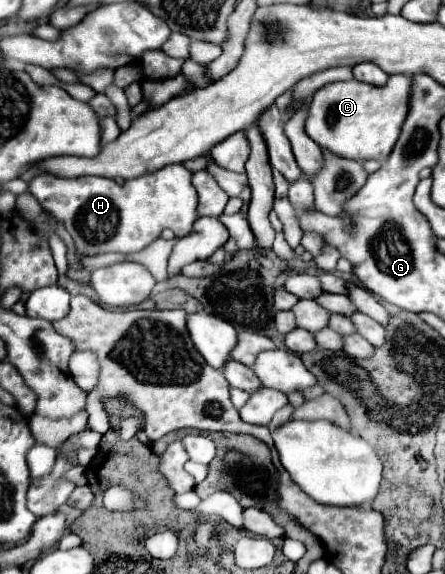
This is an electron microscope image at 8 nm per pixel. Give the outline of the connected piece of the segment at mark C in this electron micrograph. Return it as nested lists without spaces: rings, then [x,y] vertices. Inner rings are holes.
[[[392,74],[384,86],[358,80],[332,82],[314,92],[308,104],[306,134],[322,148],[352,160],[386,160],[408,116],[412,76]]]

